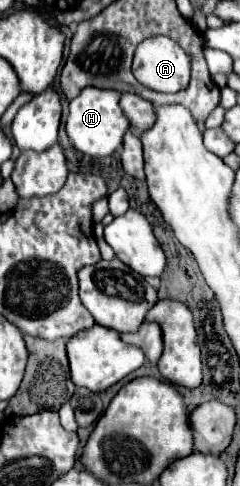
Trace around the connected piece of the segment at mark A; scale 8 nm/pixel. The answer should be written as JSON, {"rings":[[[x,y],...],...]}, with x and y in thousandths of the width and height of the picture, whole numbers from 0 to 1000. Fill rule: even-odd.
{"rings":[[[704,76],[604,80],[554,121],[554,154],[571,167],[663,191],[738,191],[779,179],[796,121]]]}

